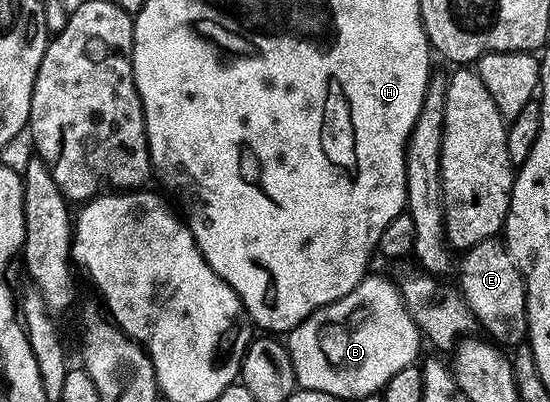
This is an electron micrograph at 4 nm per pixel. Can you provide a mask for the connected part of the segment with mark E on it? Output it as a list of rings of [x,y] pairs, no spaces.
[[[487,240],[473,246],[460,258],[459,269],[461,265],[461,289],[463,300],[471,310],[474,318],[478,322],[485,324],[485,329],[494,342],[504,343],[503,341],[521,341],[524,342],[527,337],[529,327],[529,318],[527,316],[527,294],[525,291],[525,279],[522,270],[517,270],[514,254],[510,253],[508,248],[497,246],[494,240]]]

